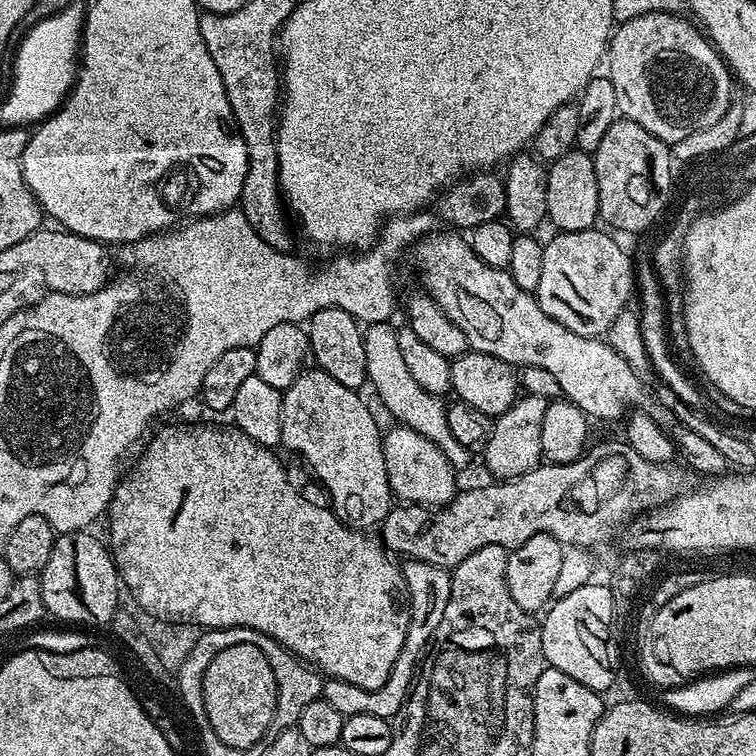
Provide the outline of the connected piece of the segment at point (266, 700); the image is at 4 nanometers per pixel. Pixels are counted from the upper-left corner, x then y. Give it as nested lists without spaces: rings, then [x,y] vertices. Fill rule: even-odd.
[[[239,643],[228,646],[219,655],[220,669],[209,669],[207,681],[203,686],[203,706],[207,727],[210,726],[215,739],[226,743],[230,749],[249,749],[250,746],[264,739],[266,730],[276,713],[277,706],[277,679],[274,670],[262,650],[250,643]]]

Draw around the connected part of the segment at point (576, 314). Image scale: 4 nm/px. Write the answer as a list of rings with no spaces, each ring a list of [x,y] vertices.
[[[595,227],[587,228],[581,232],[560,232],[552,241],[544,244],[544,253],[542,254],[542,279],[538,282],[535,290],[536,301],[540,303],[540,308],[546,310],[546,314],[550,314],[550,318],[554,318],[554,322],[558,322],[562,326],[566,326],[566,330],[574,330],[574,334],[582,334],[583,336],[591,336],[600,338],[607,333],[609,326],[614,322],[614,318],[618,318],[618,314],[625,311],[629,307],[628,299],[634,296],[634,260],[630,255],[624,253],[624,248],[615,240],[615,235],[609,234],[607,231],[596,232]]]

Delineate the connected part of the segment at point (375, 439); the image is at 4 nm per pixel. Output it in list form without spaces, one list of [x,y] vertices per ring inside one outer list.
[[[305,370],[289,388],[283,389],[282,395],[284,401],[280,444],[292,452],[297,452],[316,471],[317,478],[332,495],[332,511],[345,524],[357,530],[368,530],[371,524],[383,525],[384,519],[388,517],[389,508],[394,504],[394,495],[387,476],[384,442],[381,430],[366,410],[366,404],[361,403],[356,389],[342,386],[342,382],[330,378],[330,374],[325,372]]]

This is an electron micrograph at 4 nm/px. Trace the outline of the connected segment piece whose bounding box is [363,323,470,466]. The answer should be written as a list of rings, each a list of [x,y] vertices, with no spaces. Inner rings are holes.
[[[391,323],[369,324],[363,329],[366,346],[366,370],[368,380],[378,386],[382,399],[389,407],[397,425],[408,425],[420,435],[440,448],[442,454],[453,466],[460,466],[470,460],[470,453],[450,434],[450,426],[446,423],[448,409],[445,401],[439,396],[430,394],[414,382],[406,362],[402,358],[402,350],[398,346],[397,329]]]

